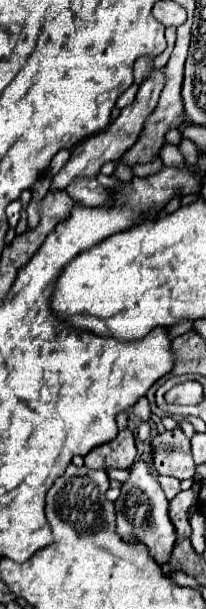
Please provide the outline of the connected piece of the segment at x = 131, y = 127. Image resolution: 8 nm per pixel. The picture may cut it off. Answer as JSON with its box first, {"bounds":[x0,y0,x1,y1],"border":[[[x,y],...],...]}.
{"bounds":[51,71,163,191],"border":[[[153,71],[151,77],[141,85],[139,93],[137,93],[137,99],[133,105],[121,109],[121,115],[101,133],[93,135],[93,137],[87,137],[85,141],[81,141],[73,151],[71,151],[71,157],[69,161],[65,163],[65,167],[53,177],[53,183],[51,183],[51,191],[65,191],[75,179],[81,179],[81,177],[97,177],[99,169],[107,163],[107,161],[119,161],[121,155],[137,141],[139,133],[143,131],[143,123],[147,119],[147,115],[155,109],[157,101],[159,101],[159,93],[163,89],[163,71]]]}

